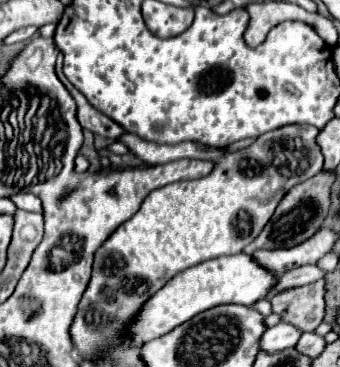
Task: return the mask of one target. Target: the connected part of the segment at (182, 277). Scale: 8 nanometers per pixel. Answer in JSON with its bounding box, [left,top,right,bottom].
[128,252,278,344]

